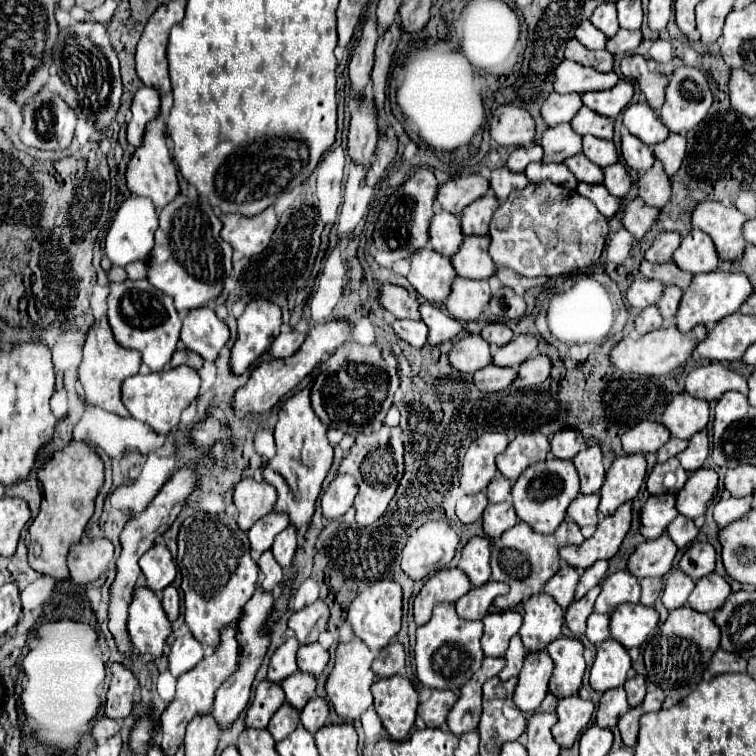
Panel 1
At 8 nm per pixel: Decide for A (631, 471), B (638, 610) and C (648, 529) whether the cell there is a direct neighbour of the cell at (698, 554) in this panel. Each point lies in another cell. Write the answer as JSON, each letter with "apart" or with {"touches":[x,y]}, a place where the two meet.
{"A":"apart","B":"apart","C":"apart"}

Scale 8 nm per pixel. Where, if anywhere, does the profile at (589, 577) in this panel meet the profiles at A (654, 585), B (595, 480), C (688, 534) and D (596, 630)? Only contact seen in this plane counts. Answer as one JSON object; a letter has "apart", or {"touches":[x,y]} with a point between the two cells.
{"A":"apart","B":"apart","C":"apart","D":"apart"}

